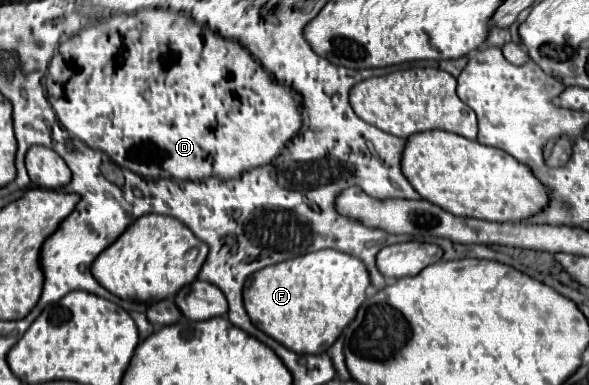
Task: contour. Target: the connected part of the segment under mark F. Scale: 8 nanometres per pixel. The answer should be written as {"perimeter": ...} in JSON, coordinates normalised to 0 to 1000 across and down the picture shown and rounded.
{"perimeter":[[[543,649],[472,681],[465,691],[452,691],[435,706],[414,743],[414,800],[435,852],[462,873],[469,888],[482,894],[489,909],[503,919],[543,919],[564,899],[577,862],[601,831],[611,790],[621,779],[625,738],[625,706],[608,670],[574,649]]]}

